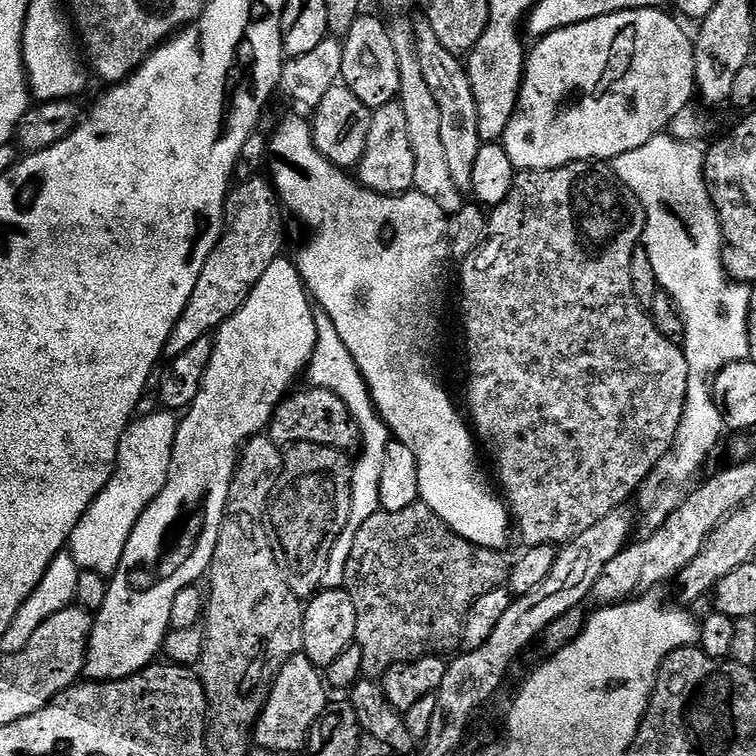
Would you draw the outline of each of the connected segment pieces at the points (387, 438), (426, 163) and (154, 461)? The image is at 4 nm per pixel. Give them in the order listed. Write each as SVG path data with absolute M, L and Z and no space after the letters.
M323 310L316 312L316 349L306 369L306 380L313 388L325 388L338 394L355 418L361 434L361 447L358 454L360 456L358 460L355 459L352 467L351 506L344 527L339 531L331 556L327 560L329 568L323 581L327 589L340 588L344 585L345 568L353 554L354 538L357 536L358 530L376 512L381 511L382 475L384 466L386 466L386 452L392 441L392 435L385 426L384 420L377 414L376 406L372 400L372 392L369 390L364 376L360 375L350 350L346 350L346 342L342 342L338 330L334 330L334 322L330 318L330 314L326 314Z
M411 39L396 40L396 53L398 54L398 70L400 71L399 104L405 108L406 118L409 120L409 136L413 142L415 191L438 202L438 206L445 214L456 214L464 208L466 200L460 196L460 189L450 174L450 165L446 162L446 150L442 148L440 137L440 107L422 74L420 59L416 53L416 45Z
M159 411L149 416L141 415L129 424L120 443L116 469L110 482L100 491L86 514L82 514L78 526L74 526L67 551L71 552L74 562L83 571L97 572L109 578L116 573L138 518L142 518L150 502L154 502L166 486L172 473L172 451L178 420L171 411Z

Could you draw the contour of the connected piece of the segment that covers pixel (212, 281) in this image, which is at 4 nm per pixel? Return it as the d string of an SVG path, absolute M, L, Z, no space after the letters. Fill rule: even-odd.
M271 179L248 180L245 184L238 184L228 194L224 233L220 236L216 248L210 254L210 258L202 270L202 278L198 278L198 286L194 286L194 294L186 306L182 318L178 318L178 322L170 334L168 344L164 348L165 357L180 356L184 351L190 350L199 339L211 337L220 325L226 323L248 301L248 295L254 290L254 286L262 278L262 274L266 274L266 266L270 266L270 262L281 259L283 252L280 251L284 248L284 220L280 217L282 204L278 199L273 181Z

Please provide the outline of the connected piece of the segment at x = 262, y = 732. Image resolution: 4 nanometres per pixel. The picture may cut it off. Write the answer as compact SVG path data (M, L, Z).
M303 654L290 658L286 666L276 676L276 684L268 695L264 712L256 723L254 740L260 748L270 750L274 754L280 752L296 752L305 747L308 734L316 721L330 703L330 697L324 693L324 680L318 669Z

